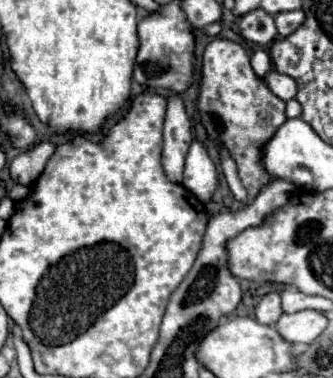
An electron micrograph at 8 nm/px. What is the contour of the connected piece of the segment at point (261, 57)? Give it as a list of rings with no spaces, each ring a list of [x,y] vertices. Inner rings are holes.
[[[257,50],[250,59],[251,66],[256,75],[262,79],[271,69],[271,59],[265,50]]]

